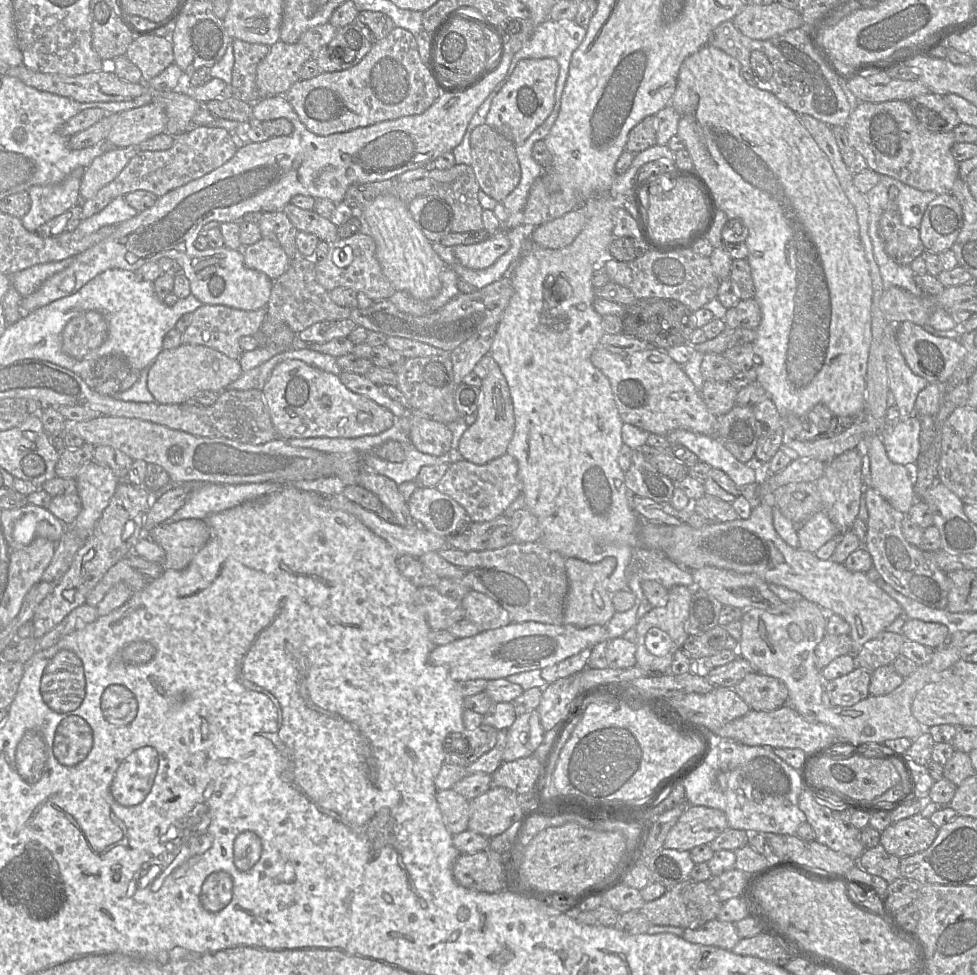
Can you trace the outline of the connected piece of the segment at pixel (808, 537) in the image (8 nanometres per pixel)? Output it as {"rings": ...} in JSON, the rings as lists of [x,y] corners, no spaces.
{"rings":[[[817,512],[805,523],[797,526],[799,548],[815,553],[827,541],[838,535],[838,530],[825,512]]]}

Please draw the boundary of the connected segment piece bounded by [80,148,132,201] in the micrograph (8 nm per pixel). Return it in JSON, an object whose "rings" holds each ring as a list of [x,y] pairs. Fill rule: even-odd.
{"rings":[[[111,149],[96,157],[85,169],[81,186],[81,200],[93,198],[98,191],[112,182],[129,163],[132,155],[124,149]]]}

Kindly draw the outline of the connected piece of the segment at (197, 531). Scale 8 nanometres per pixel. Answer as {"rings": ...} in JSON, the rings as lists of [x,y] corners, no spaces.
{"rings":[[[183,519],[158,525],[146,535],[164,550],[165,569],[183,570],[205,546],[210,530],[204,520]]]}

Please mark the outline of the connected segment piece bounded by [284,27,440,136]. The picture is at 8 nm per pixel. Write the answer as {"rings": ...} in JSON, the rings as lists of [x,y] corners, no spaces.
{"rings":[[[395,27],[384,39],[372,44],[367,55],[355,66],[335,72],[298,80],[284,95],[306,128],[319,136],[347,132],[382,121],[418,115],[427,110],[439,97],[435,81],[421,60],[416,37],[408,30]]]}

